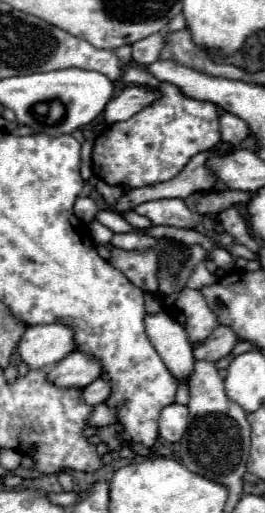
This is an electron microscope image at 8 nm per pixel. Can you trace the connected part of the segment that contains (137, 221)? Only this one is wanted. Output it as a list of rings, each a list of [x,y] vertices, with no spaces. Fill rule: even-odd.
[[[129,211],[129,213],[125,213],[125,219],[133,225],[133,227],[137,227],[137,229],[149,229],[153,223],[147,219],[147,217],[141,217],[141,215],[137,215],[135,211]]]

